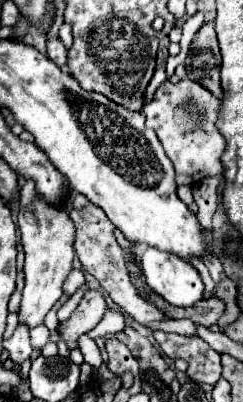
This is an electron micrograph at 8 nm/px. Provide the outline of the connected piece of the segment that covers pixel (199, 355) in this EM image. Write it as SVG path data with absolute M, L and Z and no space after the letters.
M152 330L152 334L168 358L182 358L188 362L188 378L200 384L216 384L216 380L220 380L220 354L200 336L180 336L162 330Z

